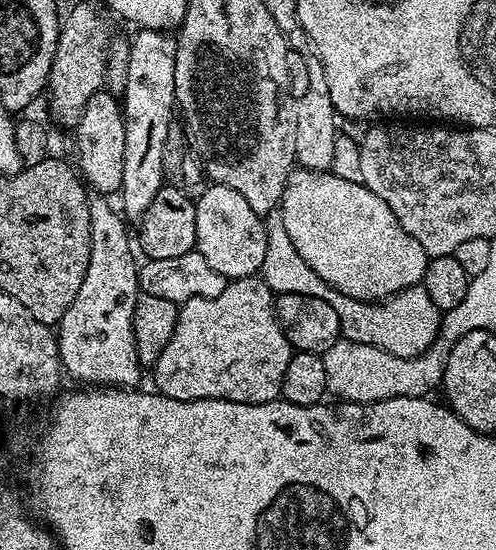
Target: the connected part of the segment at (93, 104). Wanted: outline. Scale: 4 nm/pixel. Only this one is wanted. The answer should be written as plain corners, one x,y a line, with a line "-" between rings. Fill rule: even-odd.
104,89
89,97
85,113
81,113
79,124
73,129
75,153
79,157
77,170
92,192
111,197
121,188
121,177
125,177
125,121
120,100

